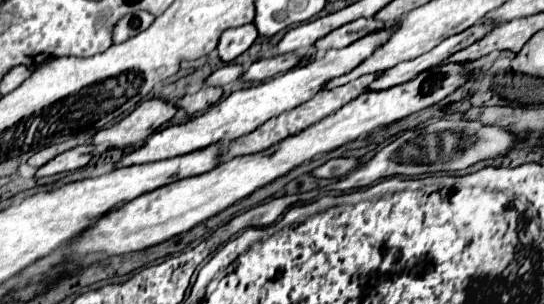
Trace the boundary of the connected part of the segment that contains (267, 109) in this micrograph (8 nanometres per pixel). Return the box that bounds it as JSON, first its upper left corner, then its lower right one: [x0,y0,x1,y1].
[116,29,392,167]

